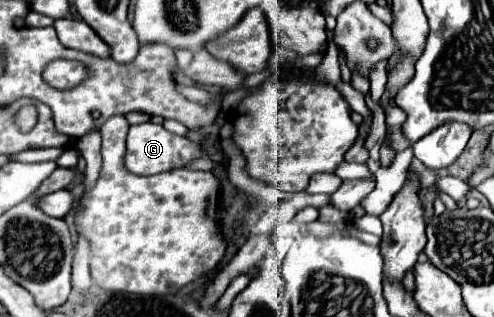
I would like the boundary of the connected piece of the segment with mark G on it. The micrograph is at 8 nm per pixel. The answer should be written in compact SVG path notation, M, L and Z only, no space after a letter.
M145 122L145 124L137 124L137 126L129 128L125 166L133 174L147 176L147 174L159 174L159 172L183 168L183 166L187 166L189 162L193 162L201 156L203 156L201 144L197 144L195 140L191 140L187 136L177 136L177 134L169 132L161 124Z

